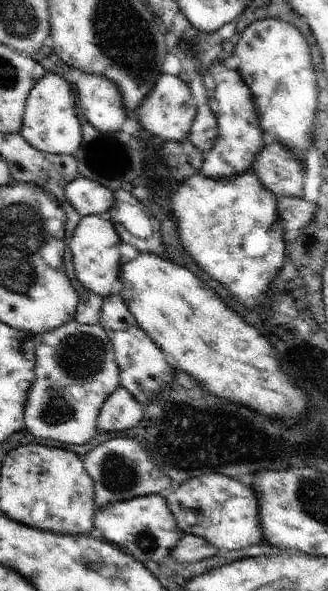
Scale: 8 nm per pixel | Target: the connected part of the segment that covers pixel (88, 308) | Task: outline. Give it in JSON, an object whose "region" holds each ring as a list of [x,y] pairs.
{"region":[[[66,248],[67,256],[64,264],[67,277],[73,283],[77,293],[79,293],[79,305],[76,309],[76,320],[79,323],[87,325],[97,325],[100,318],[101,305],[103,303],[103,297],[93,291],[87,291],[83,284],[77,279],[75,275],[75,269],[72,264],[72,257],[69,254],[70,249]]]}

